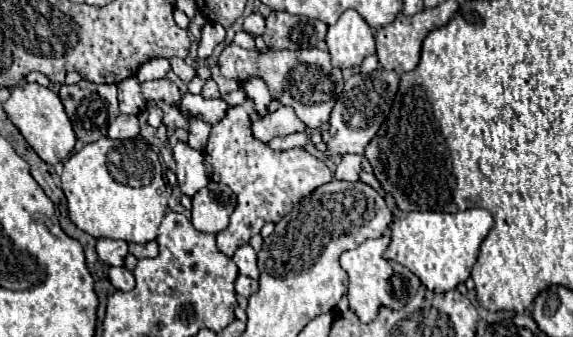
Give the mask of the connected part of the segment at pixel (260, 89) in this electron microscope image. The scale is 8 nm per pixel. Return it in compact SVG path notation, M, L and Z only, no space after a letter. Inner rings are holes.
M258 79L248 81L248 83L244 85L244 93L246 93L248 99L252 99L252 103L254 103L254 113L256 113L258 117L264 117L264 115L268 113L268 105L270 105L270 101L272 101L272 97L270 97L270 93L268 93L268 89L266 89L266 83L264 83L264 81L258 81Z

